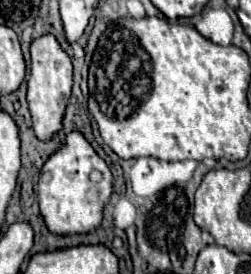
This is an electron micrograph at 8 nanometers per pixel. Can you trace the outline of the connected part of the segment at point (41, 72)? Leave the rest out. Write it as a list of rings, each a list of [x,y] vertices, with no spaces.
[[[50,34],[40,36],[32,42],[30,56],[32,56],[32,68],[28,78],[28,106],[34,122],[34,132],[38,140],[50,142],[62,130],[62,120],[72,90],[72,62],[68,54],[60,48],[56,38]]]

